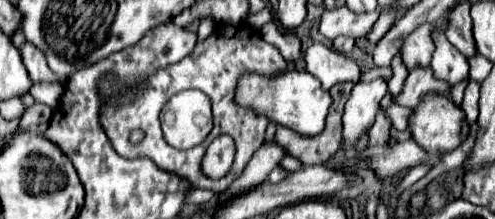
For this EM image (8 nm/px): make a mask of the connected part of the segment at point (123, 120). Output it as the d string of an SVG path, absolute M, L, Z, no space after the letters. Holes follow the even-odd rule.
M245 23L241 27L231 27L231 25L217 27L217 31L209 39L205 39L205 41L195 45L195 49L193 49L193 53L189 57L185 57L179 63L173 63L173 65L169 65L165 69L159 69L153 77L149 77L145 81L145 85L139 91L123 91L121 89L123 97L119 97L119 89L111 83L111 77L107 77L101 87L103 87L103 91L107 95L111 95L111 101L107 105L105 115L101 117L101 125L105 127L115 151L121 157L127 157L127 159L151 159L159 169L187 179L193 187L209 189L215 195L221 195L221 193L225 193L229 189L229 185L237 177L241 177L245 165L255 155L259 145L263 143L265 129L267 129L267 123L269 123L265 117L259 117L253 111L241 109L239 105L233 103L237 77L241 73L245 73L245 71L257 71L261 75L277 75L279 71L285 71L285 67L287 67L287 63L281 57L279 49L275 45L263 41L257 33L249 33ZM185 89L203 91L211 99L211 105L213 105L213 131L193 151L191 149L189 151L177 151L177 149L169 147L165 143L165 139L163 139L161 127L159 127L159 113L165 107L165 103L173 95L177 95L179 91L185 91ZM133 129L143 129L147 133L145 139L139 145L131 145L129 143L129 133ZM221 133L227 133L227 135L233 137L235 147L237 147L237 155L235 155L235 163L233 163L229 175L219 179L219 181L211 181L211 179L201 175L201 157L205 155L209 143L215 137L219 137Z

